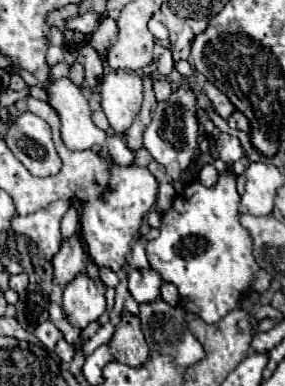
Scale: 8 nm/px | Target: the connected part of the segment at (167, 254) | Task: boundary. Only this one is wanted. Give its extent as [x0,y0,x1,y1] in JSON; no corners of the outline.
[146,168,258,324]

